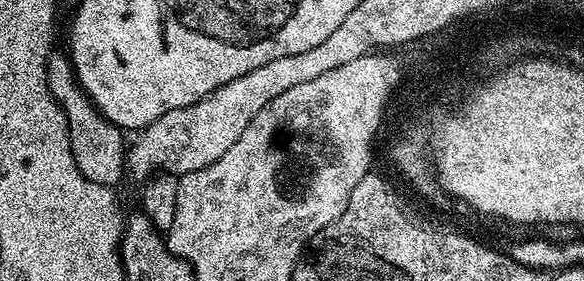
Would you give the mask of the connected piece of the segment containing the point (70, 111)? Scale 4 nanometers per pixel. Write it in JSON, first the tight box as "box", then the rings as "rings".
{"box":[48,53,126,184],"rings":[[[53,53],[48,59],[48,87],[52,98],[62,108],[68,121],[70,132],[70,148],[74,152],[74,166],[86,176],[86,180],[116,184],[120,177],[126,174],[126,138],[125,131],[106,120],[96,110],[96,105],[76,80],[72,71],[72,63],[67,53]]]}

